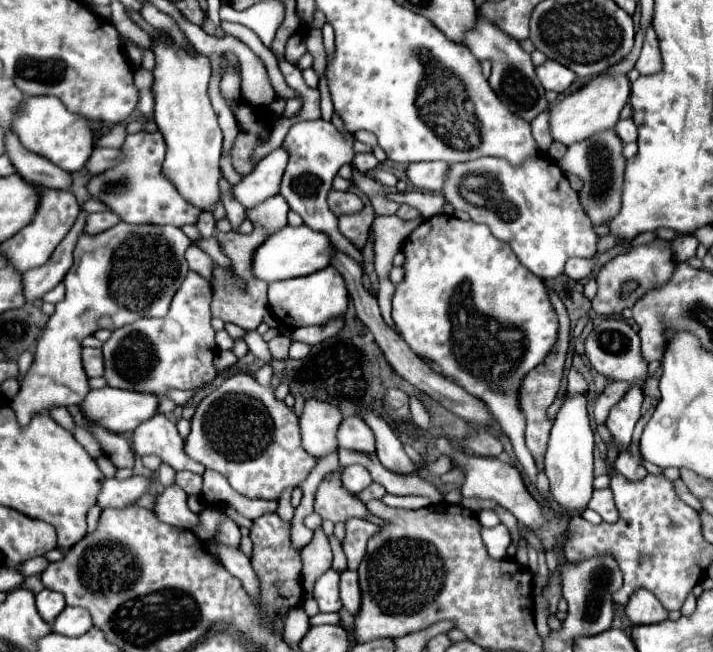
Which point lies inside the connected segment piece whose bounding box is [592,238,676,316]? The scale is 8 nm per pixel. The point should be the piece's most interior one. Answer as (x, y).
(651, 265)

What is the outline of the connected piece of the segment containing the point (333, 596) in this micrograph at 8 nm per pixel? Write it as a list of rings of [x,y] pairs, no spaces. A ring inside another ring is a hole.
[[[334,570],[324,572],[314,586],[314,598],[320,606],[320,612],[338,612],[342,608],[340,596],[338,596],[338,584],[340,576]]]

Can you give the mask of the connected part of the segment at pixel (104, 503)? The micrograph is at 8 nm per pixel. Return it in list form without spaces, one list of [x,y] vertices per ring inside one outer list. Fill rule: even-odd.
[[[130,476],[126,480],[110,478],[104,482],[102,492],[98,494],[100,508],[126,508],[134,504],[142,494],[148,492],[150,478],[146,476]]]

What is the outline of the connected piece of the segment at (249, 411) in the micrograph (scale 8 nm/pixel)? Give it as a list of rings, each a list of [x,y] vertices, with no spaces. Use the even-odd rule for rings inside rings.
[[[244,372],[226,378],[198,404],[184,450],[196,462],[224,474],[236,492],[264,500],[278,500],[286,488],[300,486],[318,462],[302,448],[294,408],[278,400],[272,386],[262,386]]]

